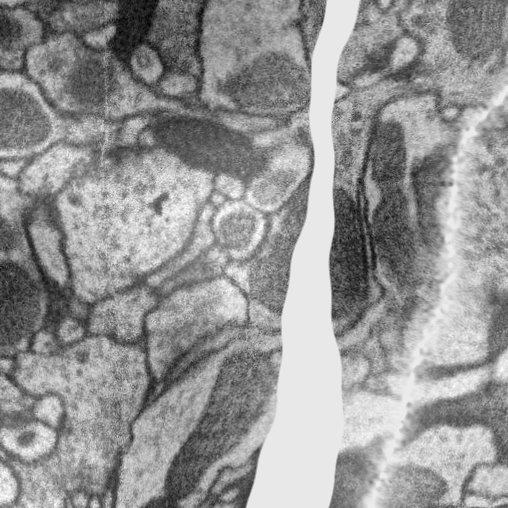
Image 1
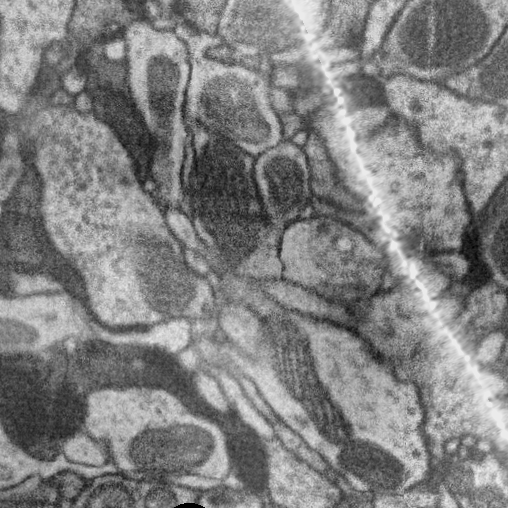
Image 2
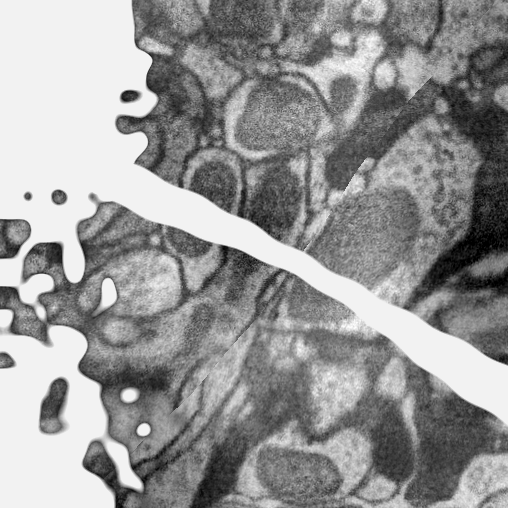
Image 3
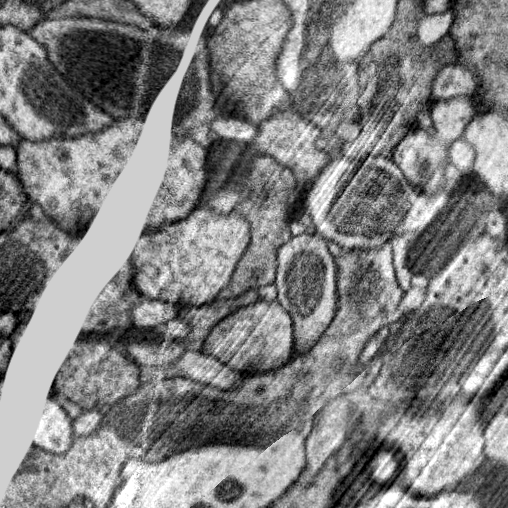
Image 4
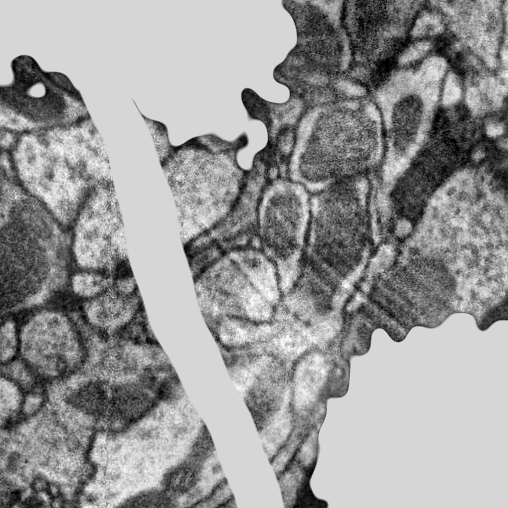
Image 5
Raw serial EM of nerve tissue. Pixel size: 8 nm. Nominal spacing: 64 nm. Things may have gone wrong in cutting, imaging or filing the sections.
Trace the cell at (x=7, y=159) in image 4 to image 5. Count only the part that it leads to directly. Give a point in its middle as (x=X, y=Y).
(x=6, y=163)

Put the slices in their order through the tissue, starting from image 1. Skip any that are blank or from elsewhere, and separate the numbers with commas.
1, 2, 5, 3, 4

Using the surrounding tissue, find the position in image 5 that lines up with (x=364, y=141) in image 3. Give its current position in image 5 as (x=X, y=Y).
(x=425, y=170)

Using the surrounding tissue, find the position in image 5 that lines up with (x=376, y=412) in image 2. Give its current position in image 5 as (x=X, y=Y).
(x=138, y=459)

